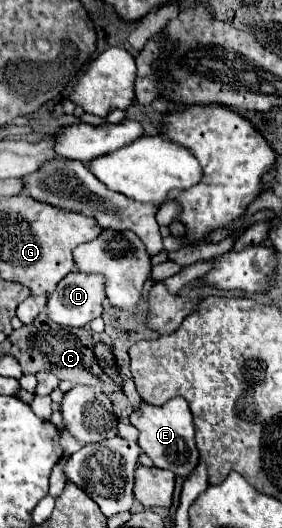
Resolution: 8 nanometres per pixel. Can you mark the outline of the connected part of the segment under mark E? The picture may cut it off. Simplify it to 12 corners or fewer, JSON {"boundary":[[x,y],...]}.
{"boundary":[[187,401],[141,403],[131,423],[159,469],[199,463]]}

